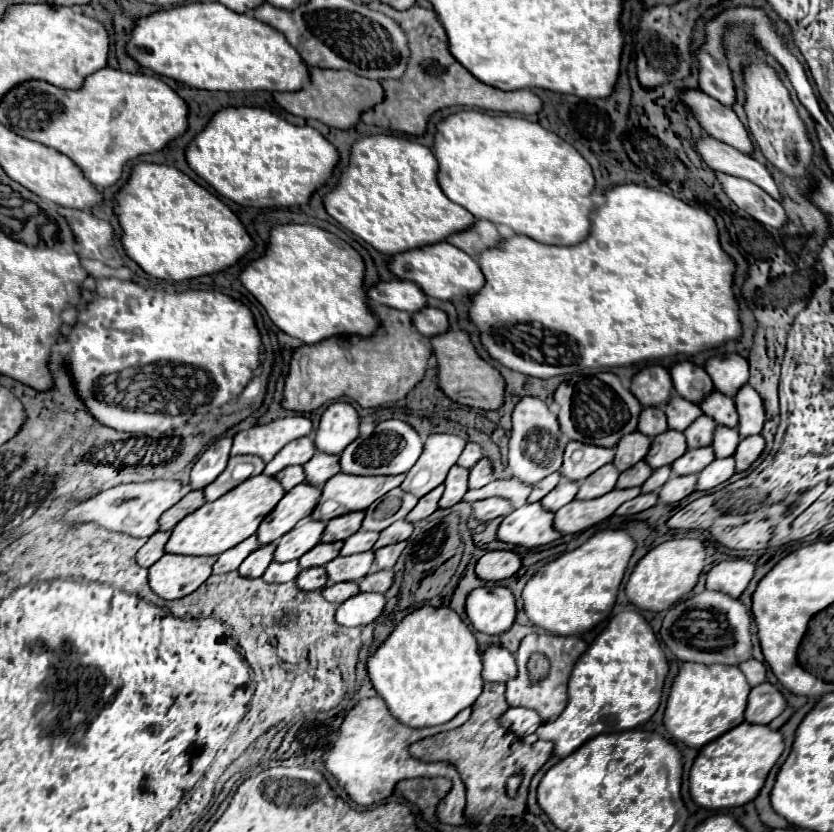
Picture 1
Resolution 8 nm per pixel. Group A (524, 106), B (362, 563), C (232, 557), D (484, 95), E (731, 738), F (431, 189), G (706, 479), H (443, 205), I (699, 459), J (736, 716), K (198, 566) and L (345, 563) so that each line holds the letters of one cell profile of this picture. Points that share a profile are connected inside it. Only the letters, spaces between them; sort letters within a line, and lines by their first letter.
A D
B L
C
E
F H
G
I
J
K

